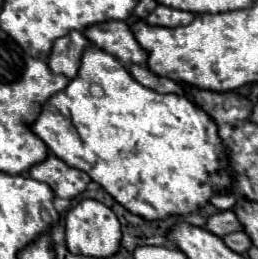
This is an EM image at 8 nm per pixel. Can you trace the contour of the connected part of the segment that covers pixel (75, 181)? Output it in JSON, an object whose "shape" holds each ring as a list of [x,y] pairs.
{"shape":[[[49,154],[43,162],[31,166],[29,176],[39,182],[49,184],[53,188],[55,196],[61,196],[61,198],[79,196],[91,180],[83,170],[67,166],[63,160],[59,160],[53,154]]]}

